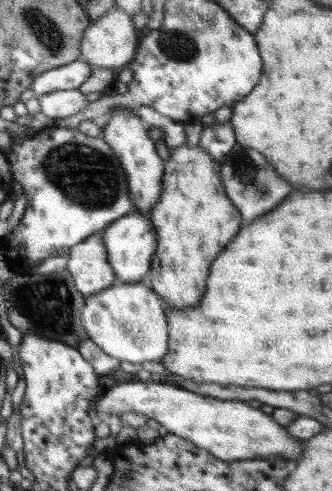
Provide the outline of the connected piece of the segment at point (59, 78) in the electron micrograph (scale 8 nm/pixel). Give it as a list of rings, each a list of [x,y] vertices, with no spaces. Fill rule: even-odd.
[[[80,56],[68,65],[56,67],[54,70],[40,74],[32,82],[27,95],[38,98],[51,93],[51,91],[78,90],[80,85],[90,77],[92,70],[89,63],[86,63]]]

